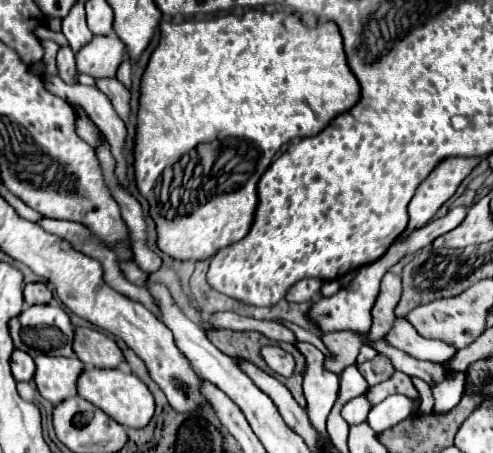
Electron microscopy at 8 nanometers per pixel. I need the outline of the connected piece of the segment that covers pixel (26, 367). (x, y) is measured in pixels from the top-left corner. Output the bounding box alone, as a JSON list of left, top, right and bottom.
[10,349,36,381]

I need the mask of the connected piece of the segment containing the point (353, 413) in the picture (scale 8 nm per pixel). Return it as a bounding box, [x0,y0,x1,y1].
[342,395,370,425]

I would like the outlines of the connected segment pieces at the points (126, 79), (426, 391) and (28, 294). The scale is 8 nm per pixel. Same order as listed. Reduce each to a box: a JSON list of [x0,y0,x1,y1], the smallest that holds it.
[[118,55,132,87],[411,377,434,415],[24,283,52,305]]

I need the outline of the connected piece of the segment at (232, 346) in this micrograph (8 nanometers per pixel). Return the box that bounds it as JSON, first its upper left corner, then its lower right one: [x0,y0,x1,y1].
[208,329,274,373]

